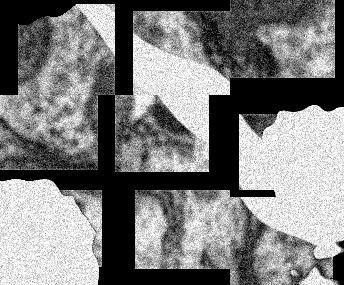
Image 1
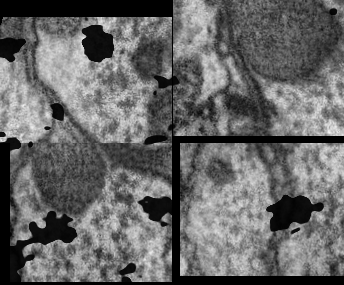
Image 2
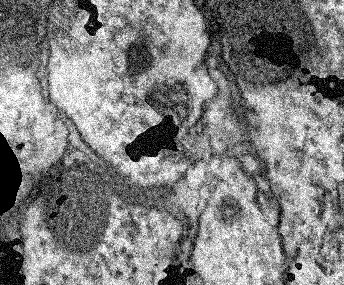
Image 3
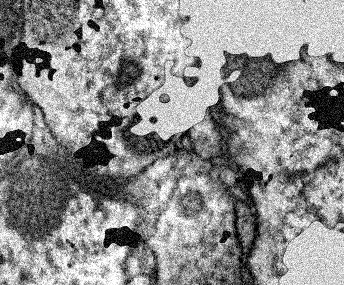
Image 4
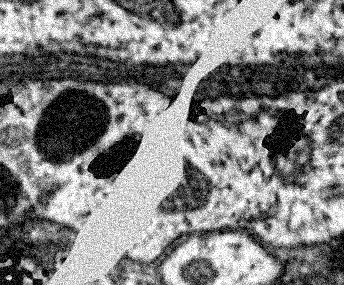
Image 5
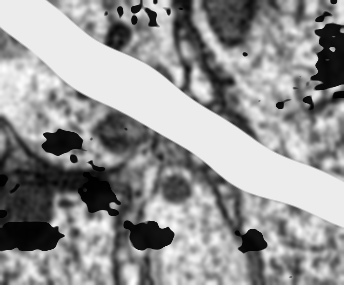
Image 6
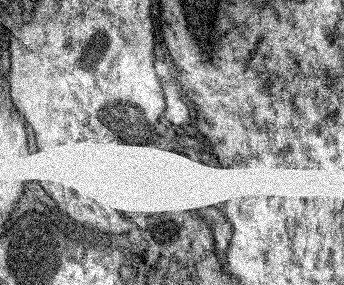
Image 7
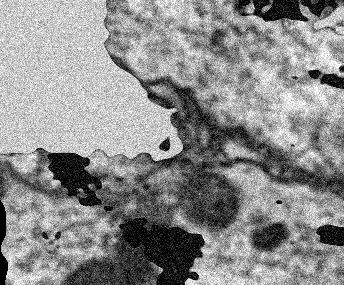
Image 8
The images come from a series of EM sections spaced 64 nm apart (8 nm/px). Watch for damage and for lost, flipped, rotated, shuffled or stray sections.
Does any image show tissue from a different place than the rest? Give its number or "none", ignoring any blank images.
5

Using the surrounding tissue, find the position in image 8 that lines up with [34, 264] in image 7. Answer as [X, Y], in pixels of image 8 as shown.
[93, 284]

